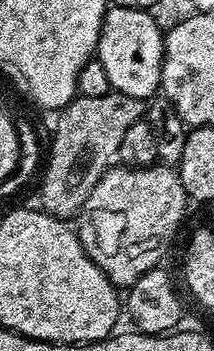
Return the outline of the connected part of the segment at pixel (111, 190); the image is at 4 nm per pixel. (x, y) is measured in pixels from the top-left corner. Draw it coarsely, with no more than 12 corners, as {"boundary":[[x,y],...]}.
{"boundary":[[113,166],[75,231],[114,286],[162,263],[185,216],[176,167]]}

